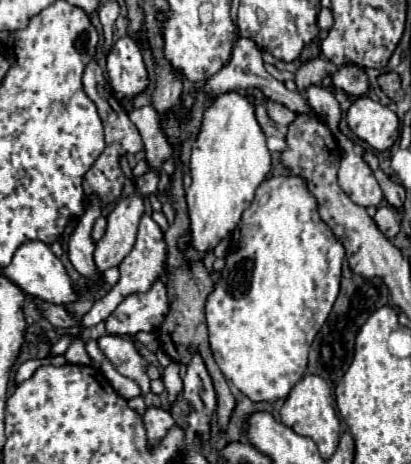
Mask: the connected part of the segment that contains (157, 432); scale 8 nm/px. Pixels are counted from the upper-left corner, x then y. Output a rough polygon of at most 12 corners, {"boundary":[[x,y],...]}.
{"boundary":[[157,406],[143,414],[147,436],[157,444],[175,424],[171,414]]}

